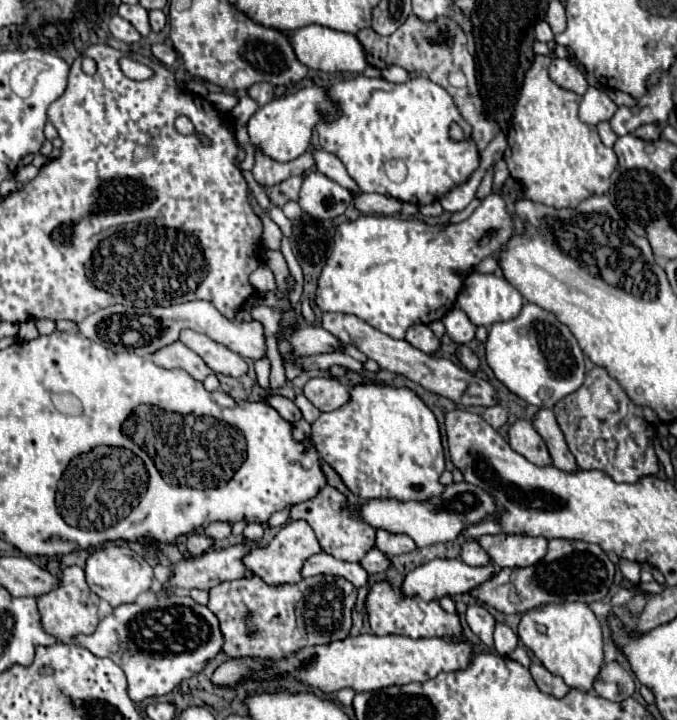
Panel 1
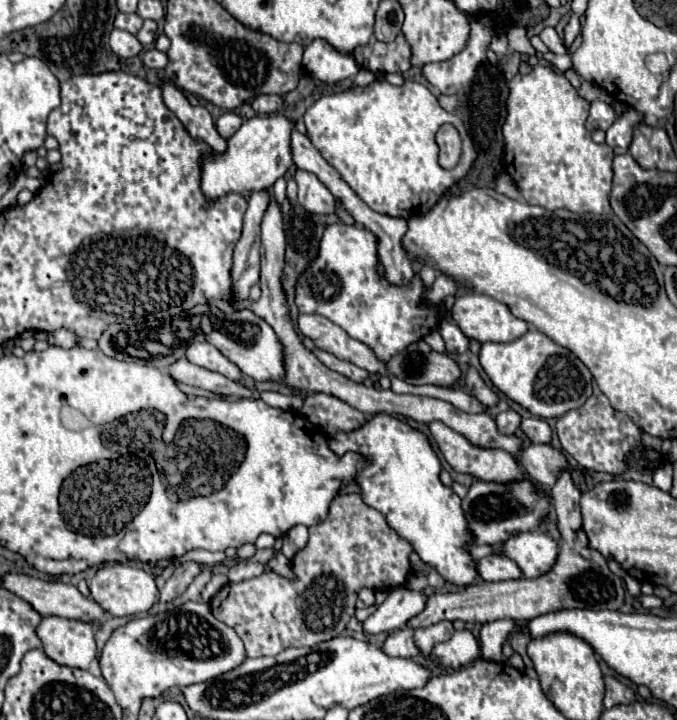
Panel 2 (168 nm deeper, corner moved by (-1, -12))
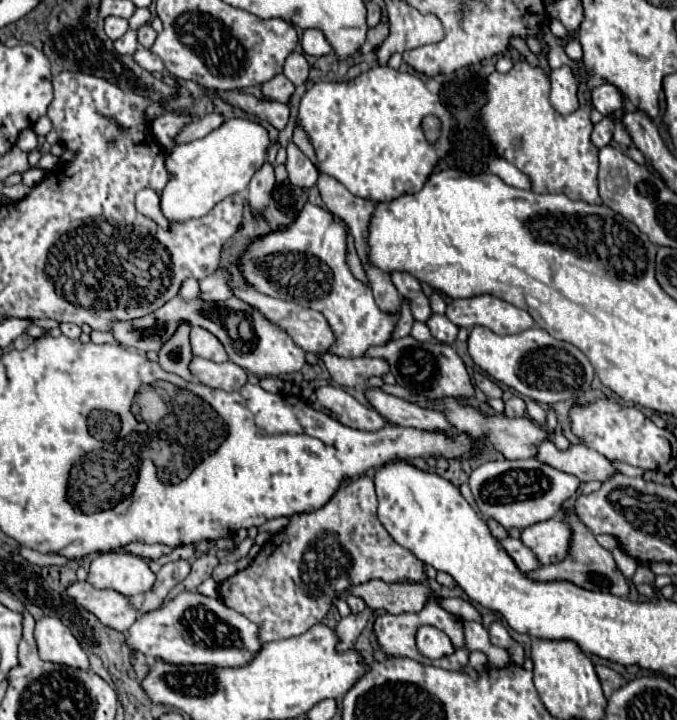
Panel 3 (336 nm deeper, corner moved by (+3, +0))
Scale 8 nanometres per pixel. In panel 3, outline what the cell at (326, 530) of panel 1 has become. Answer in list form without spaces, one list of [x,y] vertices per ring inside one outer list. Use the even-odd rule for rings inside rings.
[[[360,476],[358,480],[342,484],[332,500],[322,508],[292,516],[282,532],[270,536],[270,540],[262,546],[258,558],[252,560],[248,568],[236,572],[236,576],[222,582],[222,602],[248,620],[256,622],[260,626],[262,642],[272,642],[300,636],[314,624],[320,624],[334,604],[336,592],[346,590],[350,584],[362,584],[374,578],[384,582],[424,582],[428,578],[424,572],[424,564],[410,550],[392,540],[392,536],[386,532],[376,516],[376,504],[378,500],[372,478]]]

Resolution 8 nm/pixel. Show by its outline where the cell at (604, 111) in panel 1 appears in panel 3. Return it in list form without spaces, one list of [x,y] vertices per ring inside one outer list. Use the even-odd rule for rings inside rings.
[[[602,84],[592,90],[592,104],[604,116],[612,116],[616,110],[622,110],[622,94],[614,84]]]

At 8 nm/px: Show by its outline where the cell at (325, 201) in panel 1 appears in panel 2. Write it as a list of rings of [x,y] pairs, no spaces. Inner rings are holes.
[[[296,172],[298,204],[312,214],[336,214],[336,198],[330,190],[310,172]]]

